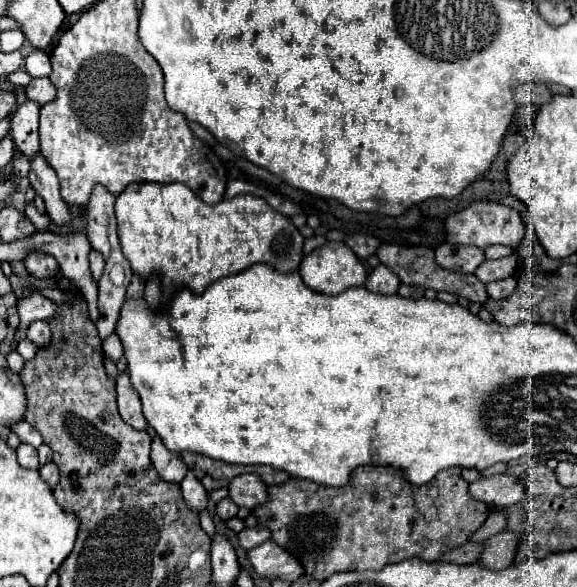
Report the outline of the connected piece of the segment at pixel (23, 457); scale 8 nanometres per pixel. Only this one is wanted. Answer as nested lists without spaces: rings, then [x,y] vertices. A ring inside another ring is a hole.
[[[21,444],[17,448],[17,460],[23,468],[33,468],[33,470],[39,470],[39,460],[37,460],[37,450],[33,446],[27,446],[27,444]]]

